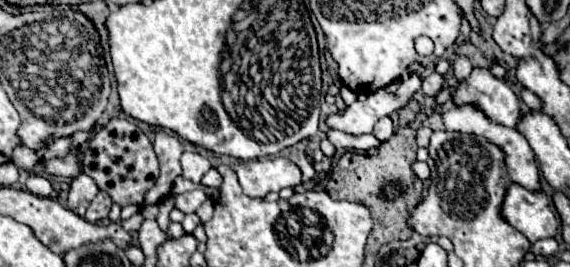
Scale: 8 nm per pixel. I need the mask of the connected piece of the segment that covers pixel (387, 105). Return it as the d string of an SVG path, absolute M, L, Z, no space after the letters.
M414 73L406 81L402 81L394 93L386 89L378 89L370 93L366 101L352 103L344 115L336 115L336 113L330 115L326 123L330 129L340 129L352 135L370 133L380 117L390 117L394 111L406 107L406 103L420 87L422 87L422 79Z

